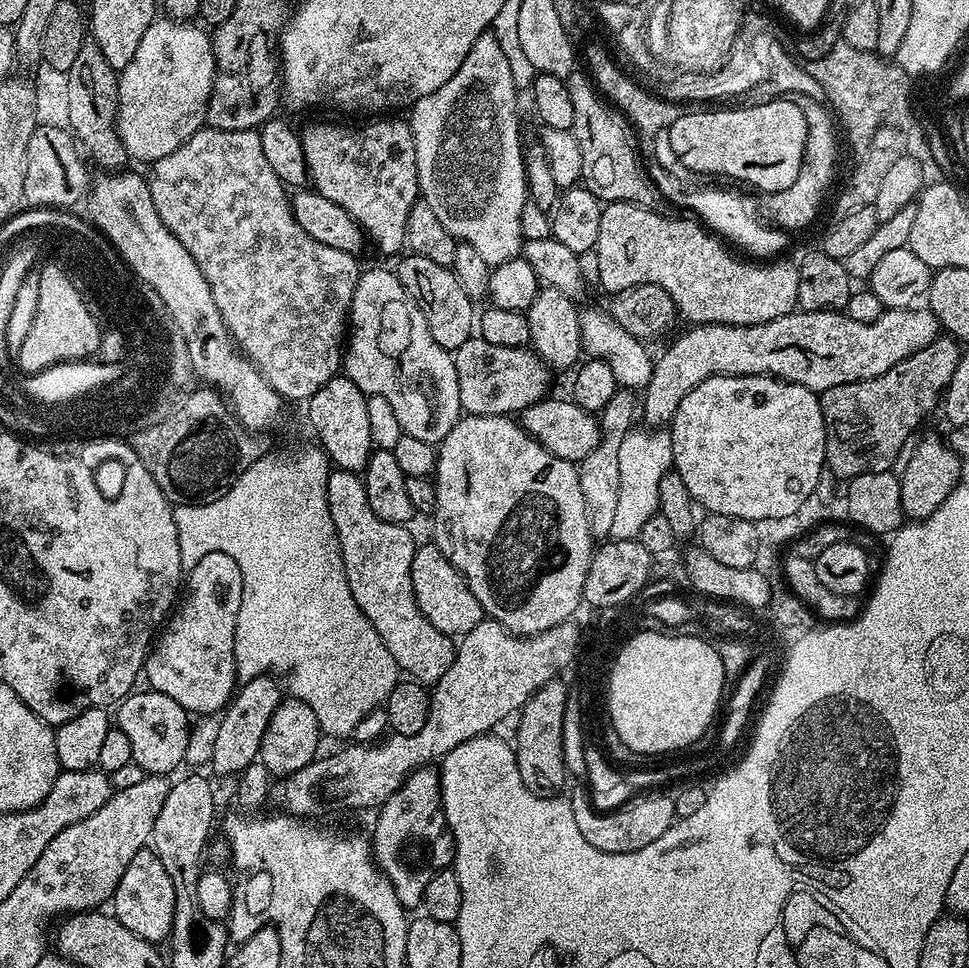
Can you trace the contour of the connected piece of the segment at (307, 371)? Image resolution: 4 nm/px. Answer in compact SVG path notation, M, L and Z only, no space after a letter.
M200 127L193 132L190 139L179 144L166 158L155 161L151 165L152 173L147 173L148 189L150 198L162 218L162 222L170 230L170 234L181 243L181 246L188 252L193 262L202 262L208 270L205 276L210 276L210 283L214 284L214 295L218 296L218 314L222 322L228 327L228 332L239 351L243 353L268 380L268 384L276 391L277 397L285 401L296 400L295 402L307 402L322 385L337 375L342 364L342 332L340 327L347 325L350 320L350 309L354 298L354 286L360 277L361 265L356 265L357 257L346 250L334 250L334 246L326 246L318 242L296 219L292 211L289 193L286 186L274 174L274 166L266 160L266 153L262 150L262 138L255 128L243 128L242 130L222 130L221 128Z

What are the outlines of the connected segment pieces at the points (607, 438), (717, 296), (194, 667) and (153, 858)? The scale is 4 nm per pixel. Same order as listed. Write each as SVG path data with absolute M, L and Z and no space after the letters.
M616 391L598 416L602 433L598 446L594 446L594 450L590 450L590 454L586 454L586 458L579 461L578 464L582 498L586 502L588 511L588 525L593 537L596 538L610 537L610 526L614 522L614 510L618 510L618 482L620 481L618 450L622 446L624 437L629 435L631 428L628 427L632 424L632 411L635 408L637 411L638 400L631 391Z
M611 202L603 205L601 214L601 226L598 229L598 238L595 246L598 260L598 283L608 291L608 294L617 292L626 292L629 288L638 288L643 284L653 284L661 288L669 295L675 304L675 309L681 317L685 316L689 325L698 324L737 324L743 328L748 328L751 324L765 324L774 318L789 316L797 307L798 298L798 267L795 263L784 260L788 258L776 258L771 262L753 262L748 258L741 258L725 241L719 236L713 234L699 219L688 218L692 220L675 220L664 212L653 212L651 208L639 208L636 204L614 204Z
M210 551L195 559L186 580L188 592L180 618L145 659L144 678L153 691L174 698L190 714L221 711L236 688L236 661L232 656L233 632L244 593L241 570L228 554Z
M145 846L130 858L130 866L122 874L118 886L110 901L111 915L132 931L132 935L153 942L167 941L172 934L172 919L178 907L178 889L172 885L170 874L166 874L166 866L162 866L162 858L155 847Z

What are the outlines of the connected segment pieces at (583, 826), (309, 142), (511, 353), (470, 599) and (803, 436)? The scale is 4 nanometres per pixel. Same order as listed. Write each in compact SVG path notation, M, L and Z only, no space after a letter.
M580 786L570 793L574 822L578 822L578 830L582 830L582 838L603 852L610 854L630 854L634 850L642 850L642 846L650 846L650 842L658 842L666 830L676 823L676 797L670 791L645 790L631 796L622 806L611 808L608 812L599 811L592 806L587 787Z
M384 118L369 119L372 120L369 124L360 124L357 128L343 128L340 124L308 124L300 132L300 145L315 191L349 212L360 223L371 243L373 240L384 252L396 252L405 247L406 218L420 196L418 162L411 123L407 119L380 119Z
M473 338L462 342L462 346L454 353L456 373L458 374L458 390L460 391L460 406L465 413L474 416L502 416L505 414L520 414L531 404L545 399L548 392L549 365L536 354L531 347L521 346L507 348L506 346L494 346L490 342L479 338Z
M421 543L417 547L412 563L412 585L418 606L426 618L447 636L463 638L486 618L484 607L478 598L474 598L470 586L464 581L464 575L441 554L435 543Z
M711 376L710 379L694 386L690 394L686 394L686 398L682 398L678 410L670 421L674 470L689 488L693 501L699 507L701 504L702 507L708 508L704 510L709 513L717 512L753 522L764 518L784 518L786 515L792 515L804 508L803 504L807 502L808 495L816 492L816 484L819 482L822 465L825 463L824 447L828 432L823 426L817 427L817 432L800 432L804 428L804 419L807 416L814 418L820 416L820 398L817 393L802 390L799 384L790 384L775 376Z

